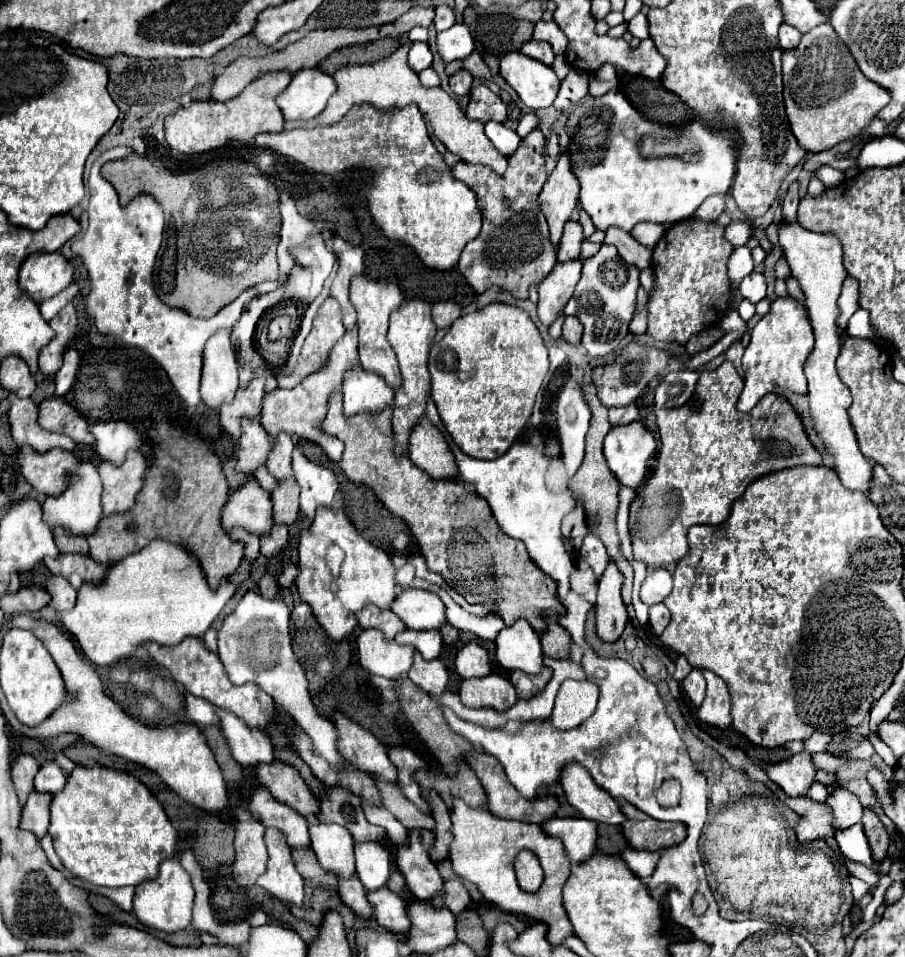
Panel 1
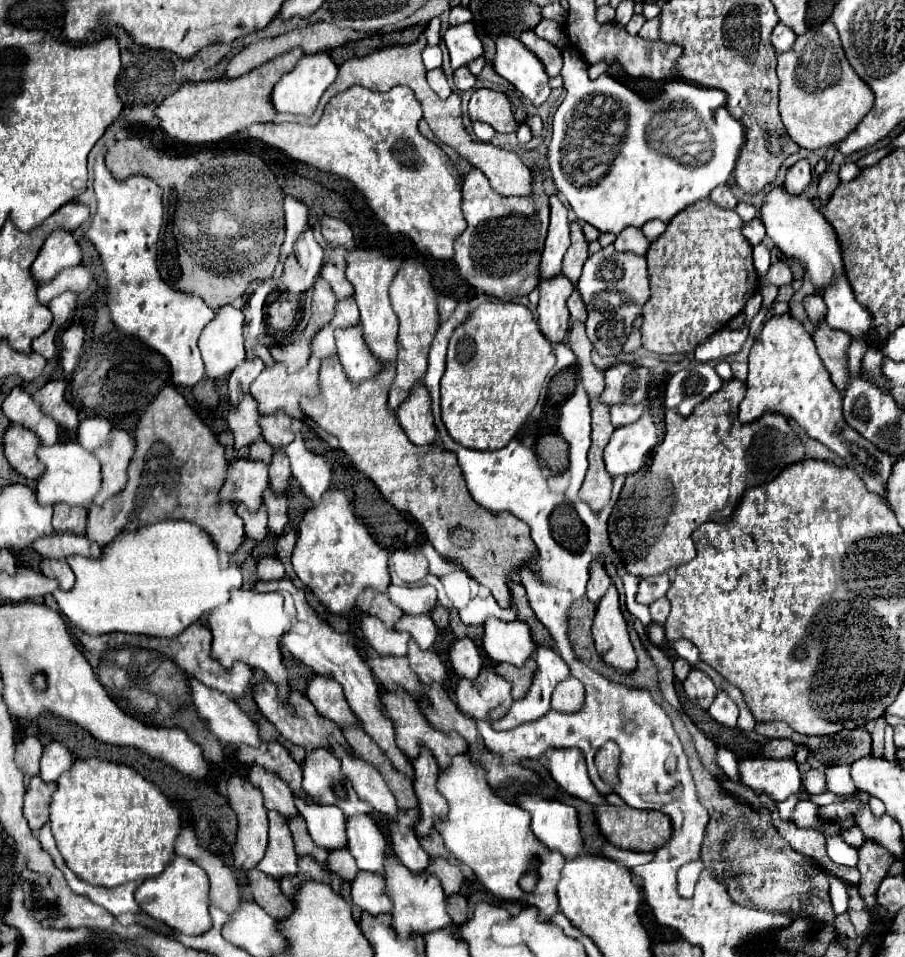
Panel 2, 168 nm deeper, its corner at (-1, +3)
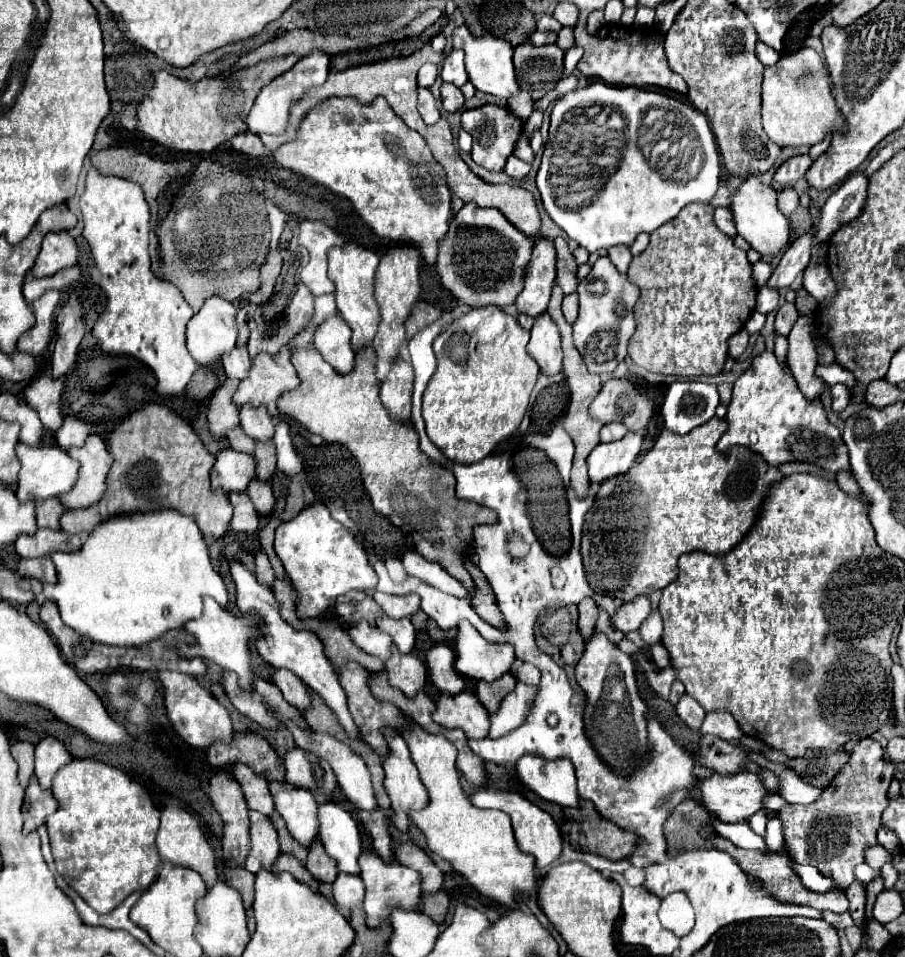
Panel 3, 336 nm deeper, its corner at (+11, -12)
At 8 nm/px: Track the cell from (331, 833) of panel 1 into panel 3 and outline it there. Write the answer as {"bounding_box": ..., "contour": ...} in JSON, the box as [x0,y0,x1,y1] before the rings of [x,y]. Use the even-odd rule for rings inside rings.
{"bounding_box":[269,783,319,847],"contour":[[[269,783],[269,789],[275,801],[275,809],[285,819],[289,833],[303,847],[309,847],[319,833],[319,803],[315,801],[315,797],[305,789],[289,787],[289,783]]]}

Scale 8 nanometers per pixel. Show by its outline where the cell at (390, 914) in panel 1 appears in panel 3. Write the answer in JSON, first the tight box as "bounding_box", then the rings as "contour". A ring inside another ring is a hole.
{"bounding_box":[333,873,365,909],"contour":[[[339,873],[337,881],[333,883],[333,897],[337,909],[361,909],[363,907],[363,897],[365,897],[365,887],[363,881],[357,875],[345,875]]]}

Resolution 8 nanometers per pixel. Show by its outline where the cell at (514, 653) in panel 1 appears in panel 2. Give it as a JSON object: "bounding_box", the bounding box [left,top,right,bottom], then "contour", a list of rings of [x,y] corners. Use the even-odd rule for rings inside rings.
{"bounding_box":[483,618,535,664],"contour":[[[487,618],[483,624],[483,652],[493,662],[525,664],[531,656],[535,642],[525,622],[503,622],[499,618]]]}

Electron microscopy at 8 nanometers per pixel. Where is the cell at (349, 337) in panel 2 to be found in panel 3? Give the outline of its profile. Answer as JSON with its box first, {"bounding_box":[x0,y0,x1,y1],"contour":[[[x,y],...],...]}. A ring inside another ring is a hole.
{"bounding_box":[313,315,355,375],"contour":[[[335,315],[333,319],[327,319],[317,327],[313,345],[339,375],[351,375],[351,371],[355,371],[351,331],[349,331],[349,325],[339,315]]]}

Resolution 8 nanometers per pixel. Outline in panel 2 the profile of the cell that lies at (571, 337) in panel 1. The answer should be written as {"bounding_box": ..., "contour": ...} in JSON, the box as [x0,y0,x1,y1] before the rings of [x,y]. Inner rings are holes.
{"bounding_box":[567,288,587,320],"contour":[[[575,288],[575,290],[573,290],[573,294],[569,296],[567,306],[569,306],[569,312],[571,312],[571,320],[585,320],[587,310],[585,310],[585,304],[583,304],[581,294],[577,292],[577,288]]]}

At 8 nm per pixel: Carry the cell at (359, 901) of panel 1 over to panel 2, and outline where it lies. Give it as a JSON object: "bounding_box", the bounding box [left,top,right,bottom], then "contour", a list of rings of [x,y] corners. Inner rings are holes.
{"bounding_box":[327,848,357,880],"contour":[[[339,848],[339,850],[331,850],[329,858],[327,858],[327,868],[335,874],[339,874],[343,880],[353,880],[357,876],[357,864],[351,856],[351,852],[347,848]]]}

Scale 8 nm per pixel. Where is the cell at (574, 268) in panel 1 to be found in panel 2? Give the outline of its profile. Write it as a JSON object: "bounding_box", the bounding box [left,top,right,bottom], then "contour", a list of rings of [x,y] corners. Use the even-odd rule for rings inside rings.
{"bounding_box":[539,274,573,344],"contour":[[[561,274],[555,280],[541,280],[539,292],[539,328],[551,344],[561,344],[569,332],[567,298],[573,292],[573,284]]]}

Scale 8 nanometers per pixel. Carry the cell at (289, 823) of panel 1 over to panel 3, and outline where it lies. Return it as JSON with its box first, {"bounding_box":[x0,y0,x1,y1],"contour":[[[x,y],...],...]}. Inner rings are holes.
{"bounding_box":[233,765,275,817],"contour":[[[245,765],[233,767],[233,777],[243,787],[249,809],[271,817],[271,813],[275,811],[275,805],[273,805],[273,799],[271,799],[271,793],[269,793],[267,779],[263,775],[255,775]]]}

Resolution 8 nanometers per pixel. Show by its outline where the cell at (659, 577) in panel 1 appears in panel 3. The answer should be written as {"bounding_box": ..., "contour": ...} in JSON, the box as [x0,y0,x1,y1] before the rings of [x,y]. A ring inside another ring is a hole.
{"bounding_box":[611,595,651,633],"contour":[[[639,595],[629,603],[623,603],[617,611],[615,617],[611,617],[611,623],[615,629],[629,633],[641,627],[641,623],[647,619],[647,615],[651,613],[651,601],[647,595]]]}

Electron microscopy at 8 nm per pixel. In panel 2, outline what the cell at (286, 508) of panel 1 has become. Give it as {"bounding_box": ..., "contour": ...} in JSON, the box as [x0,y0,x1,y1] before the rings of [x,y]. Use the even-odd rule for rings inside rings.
{"bounding_box":[269,450,291,494],"contour":[[[285,450],[281,452],[273,452],[273,460],[269,464],[269,484],[273,488],[273,492],[281,494],[285,492],[285,488],[289,486],[289,478],[291,478],[291,468],[289,468],[289,458],[285,456]]]}

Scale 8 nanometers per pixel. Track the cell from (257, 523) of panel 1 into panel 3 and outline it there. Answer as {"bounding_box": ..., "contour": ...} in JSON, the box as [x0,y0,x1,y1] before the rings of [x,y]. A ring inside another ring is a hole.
{"bounding_box":[211,449,255,493],"contour":[[[223,449],[215,457],[211,469],[211,489],[223,489],[225,493],[245,493],[255,477],[255,459],[251,455]]]}

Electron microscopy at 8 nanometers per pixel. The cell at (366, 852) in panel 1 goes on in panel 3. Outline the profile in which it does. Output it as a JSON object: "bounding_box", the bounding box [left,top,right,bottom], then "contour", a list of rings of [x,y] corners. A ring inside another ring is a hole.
{"bounding_box":[319,803,361,875],"contour":[[[337,803],[319,805],[319,839],[325,851],[337,861],[339,871],[349,875],[359,875],[359,855],[361,855],[361,835],[355,819]]]}

